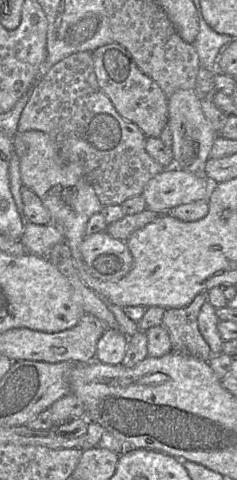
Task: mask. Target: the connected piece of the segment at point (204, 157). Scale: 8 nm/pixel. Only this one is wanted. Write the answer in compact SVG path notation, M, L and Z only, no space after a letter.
M177 90L167 100L167 126L172 135L173 164L191 173L202 174L206 161L210 158L217 133L205 117L194 90Z

